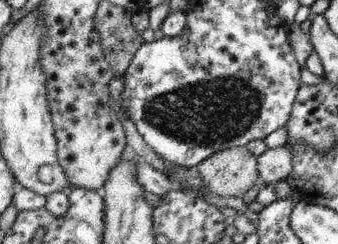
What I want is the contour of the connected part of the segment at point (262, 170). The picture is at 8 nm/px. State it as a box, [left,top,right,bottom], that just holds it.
[257,146,292,185]

